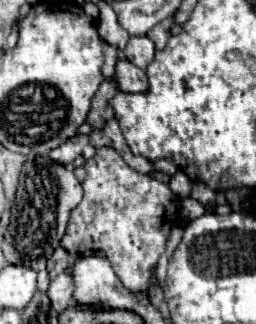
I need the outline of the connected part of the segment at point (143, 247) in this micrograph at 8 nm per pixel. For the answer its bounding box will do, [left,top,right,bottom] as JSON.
[60,147,178,293]

